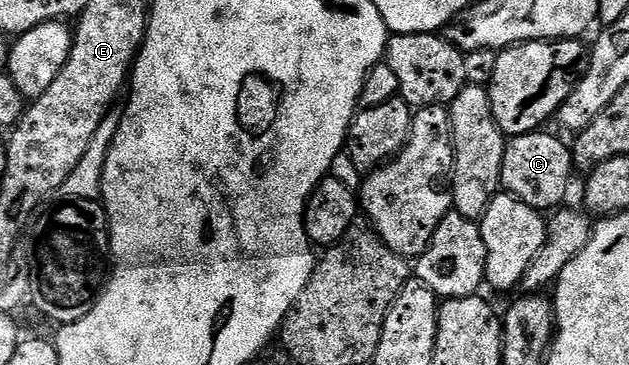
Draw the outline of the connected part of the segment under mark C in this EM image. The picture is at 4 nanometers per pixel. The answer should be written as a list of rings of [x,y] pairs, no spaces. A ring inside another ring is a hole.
[[[549,131],[513,137],[504,146],[500,185],[522,203],[541,211],[552,211],[568,193],[568,180],[574,174],[572,150]]]

